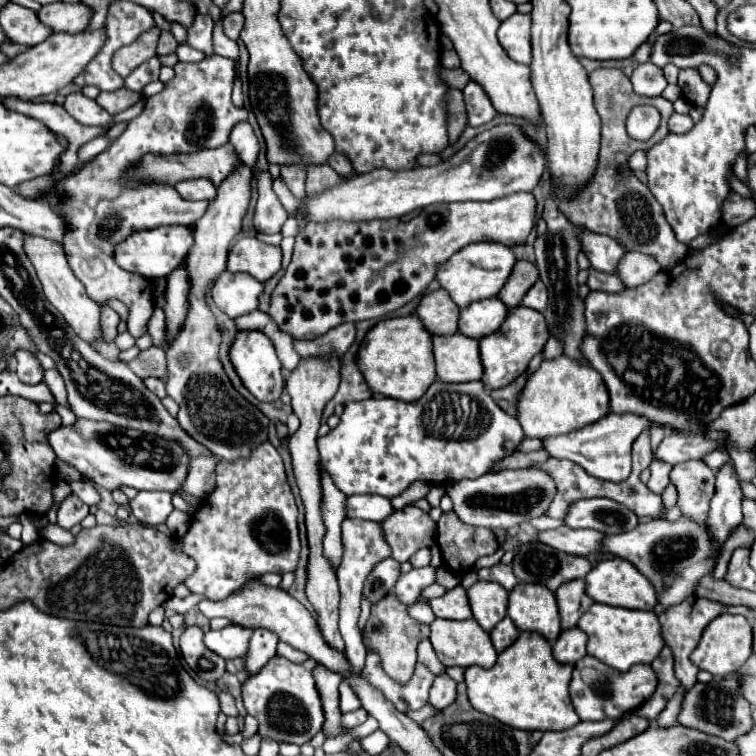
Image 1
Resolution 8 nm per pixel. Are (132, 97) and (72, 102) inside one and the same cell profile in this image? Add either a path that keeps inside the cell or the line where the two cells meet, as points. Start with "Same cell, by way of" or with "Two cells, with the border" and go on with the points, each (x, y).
Two cells, with the border (95, 99), (95, 102), (99, 104), (99, 106), (102, 106), (107, 112), (109, 112), (109, 114), (114, 115)

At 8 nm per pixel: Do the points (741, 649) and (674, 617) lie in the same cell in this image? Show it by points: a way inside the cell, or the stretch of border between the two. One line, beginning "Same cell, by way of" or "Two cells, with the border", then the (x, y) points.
Two cells, with the border (700, 669), (691, 662), (690, 655), (699, 645), (703, 630), (709, 625), (709, 622), (717, 619), (723, 610)

